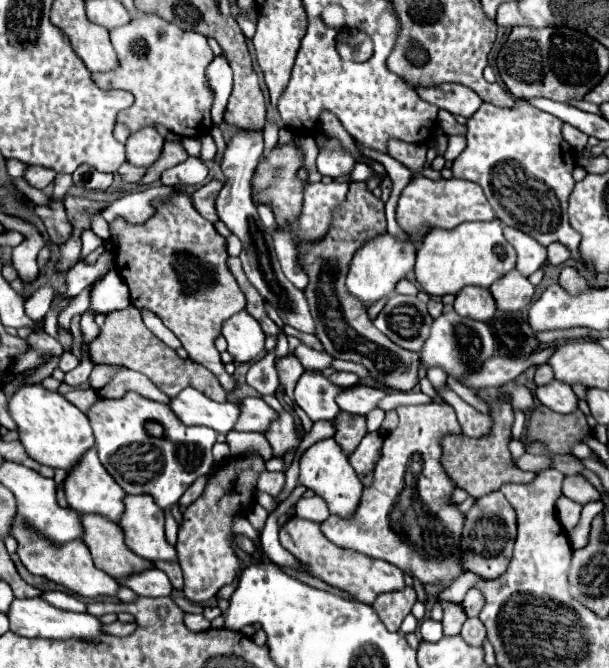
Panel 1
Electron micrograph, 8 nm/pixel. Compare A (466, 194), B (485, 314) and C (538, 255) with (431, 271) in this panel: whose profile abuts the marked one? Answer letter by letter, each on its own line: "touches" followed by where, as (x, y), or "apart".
A: touches (460, 223)
B: touches (472, 285)
C: touches (511, 245)

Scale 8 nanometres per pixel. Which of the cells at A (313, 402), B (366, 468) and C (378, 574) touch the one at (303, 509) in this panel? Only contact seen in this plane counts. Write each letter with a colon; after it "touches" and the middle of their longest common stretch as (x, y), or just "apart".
A: apart
B: apart
C: touches (307, 518)

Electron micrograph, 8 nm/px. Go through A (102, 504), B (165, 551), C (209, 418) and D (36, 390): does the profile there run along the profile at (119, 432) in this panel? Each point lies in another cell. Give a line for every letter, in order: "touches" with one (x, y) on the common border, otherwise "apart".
A: touches (109, 472)
B: touches (148, 495)
C: touches (190, 424)
D: touches (92, 429)

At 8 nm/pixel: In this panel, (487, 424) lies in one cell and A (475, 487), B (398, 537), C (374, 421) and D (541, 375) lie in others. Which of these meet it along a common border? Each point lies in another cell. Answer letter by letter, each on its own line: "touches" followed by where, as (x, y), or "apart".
A: touches (485, 436)
B: touches (456, 416)
C: apart
D: apart

